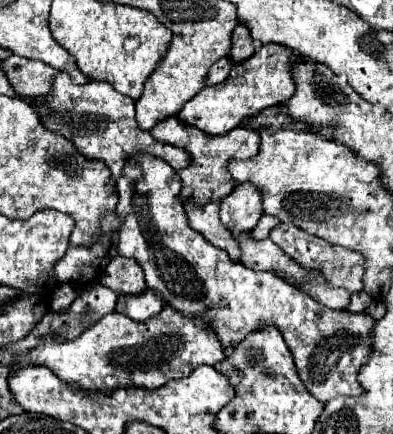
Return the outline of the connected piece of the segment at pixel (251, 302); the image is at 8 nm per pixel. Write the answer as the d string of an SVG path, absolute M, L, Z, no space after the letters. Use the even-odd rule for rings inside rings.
M147 154L131 156L131 160L127 162L117 180L117 192L119 192L117 212L119 216L123 216L123 228L119 228L119 254L135 258L141 264L147 286L159 290L163 300L171 308L183 312L185 316L197 316L205 320L207 326L217 334L225 350L231 350L253 330L273 324L283 334L297 364L299 378L303 380L311 396L315 396L323 404L337 396L359 396L357 374L359 368L367 362L371 352L371 328L375 324L371 316L367 314L363 316L363 312L351 314L347 310L329 310L327 306L315 302L305 292L299 292L295 286L291 288L275 274L255 272L239 262L229 260L229 254L225 250L215 248L199 232L189 228L187 214L179 200L181 180L171 166L167 166L163 160L155 156Z

